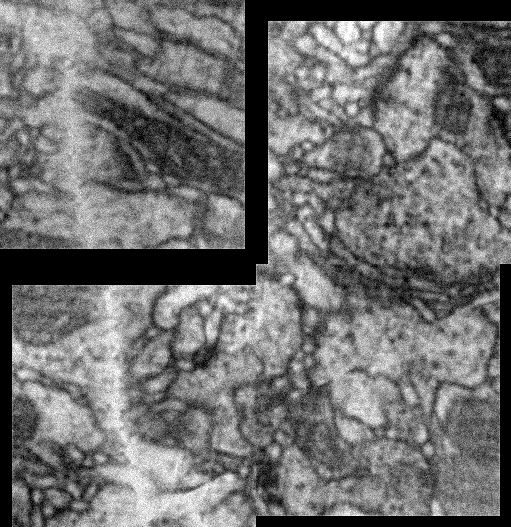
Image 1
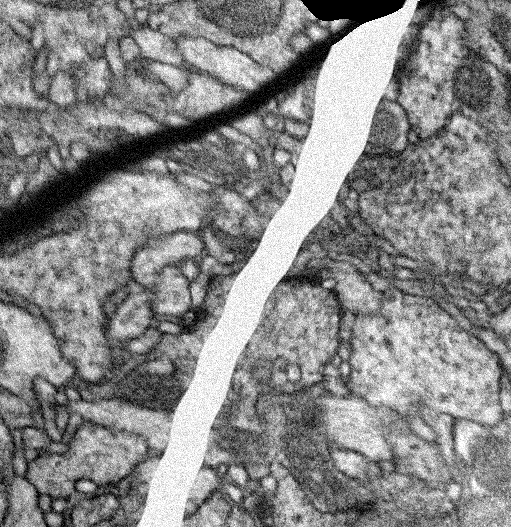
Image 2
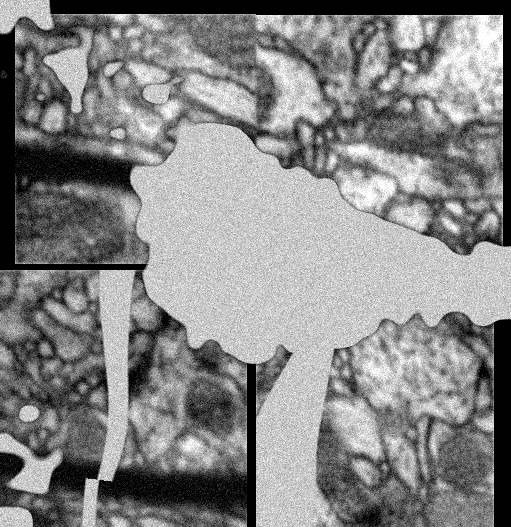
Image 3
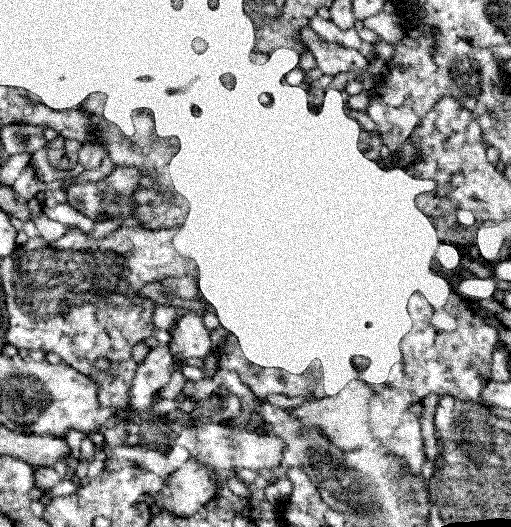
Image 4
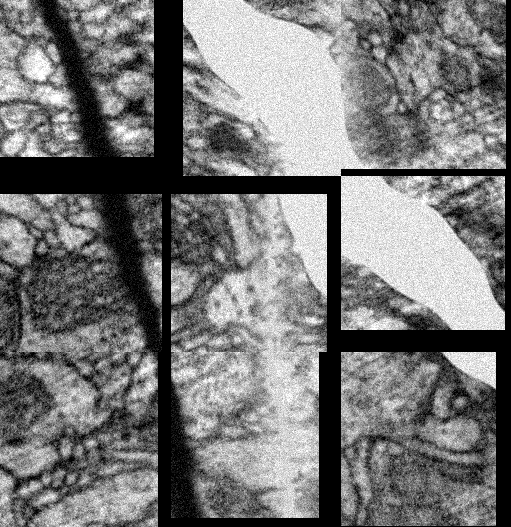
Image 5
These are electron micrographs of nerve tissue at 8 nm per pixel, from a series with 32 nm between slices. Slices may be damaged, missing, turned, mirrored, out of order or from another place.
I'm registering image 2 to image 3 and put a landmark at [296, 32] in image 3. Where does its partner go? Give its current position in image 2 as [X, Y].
[34, 287]

